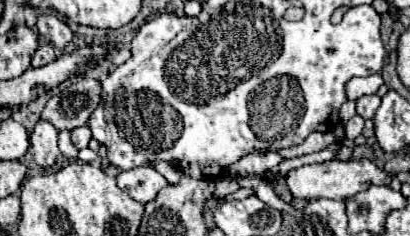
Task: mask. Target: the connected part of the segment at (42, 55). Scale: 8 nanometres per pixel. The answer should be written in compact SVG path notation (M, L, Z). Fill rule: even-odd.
M44 43L44 45L40 45L38 51L32 55L32 67L42 67L42 65L54 61L54 59L56 59L54 47L52 47L50 43Z

